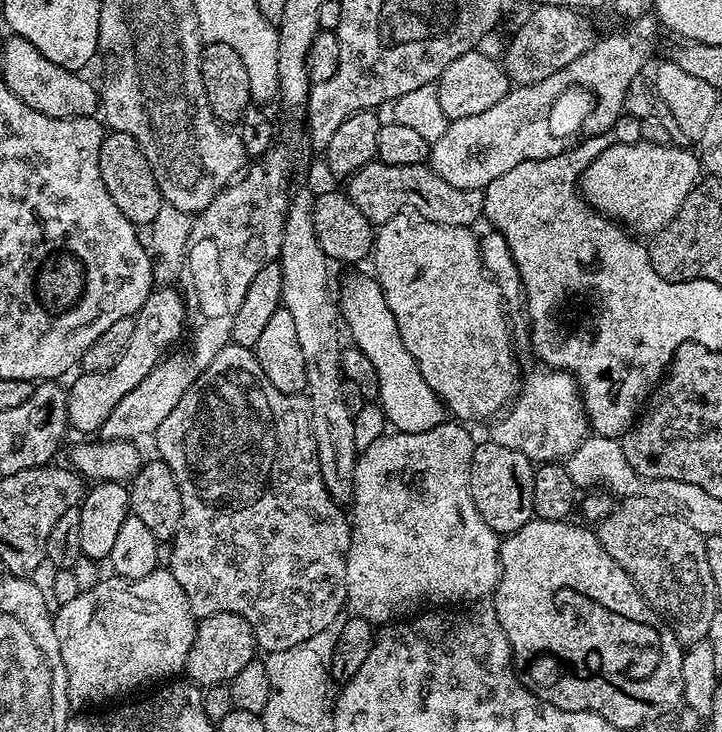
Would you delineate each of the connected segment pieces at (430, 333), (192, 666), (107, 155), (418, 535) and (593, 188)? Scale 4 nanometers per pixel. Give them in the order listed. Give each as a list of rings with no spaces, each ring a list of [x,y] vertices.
[[[408,214],[392,216],[385,224],[379,225],[370,257],[371,263],[376,263],[376,269],[374,269],[376,281],[380,283],[380,289],[386,298],[386,306],[390,306],[390,314],[394,314],[394,322],[398,322],[398,334],[402,334],[402,342],[406,346],[406,350],[410,350],[414,362],[422,370],[422,378],[426,378],[429,386],[444,401],[447,411],[451,415],[453,412],[456,415],[453,417],[460,422],[484,420],[487,416],[494,415],[503,406],[504,399],[507,398],[508,391],[512,388],[512,376],[510,373],[504,372],[504,367],[512,360],[512,336],[508,333],[508,320],[504,317],[506,303],[501,295],[501,285],[489,275],[488,269],[480,261],[480,241],[477,233],[474,233],[472,228],[435,224],[429,220],[413,218]]]
[[[219,612],[203,617],[197,623],[194,644],[184,663],[187,679],[197,686],[227,685],[251,660],[257,659],[258,645],[252,628],[238,614]]]
[[[109,131],[100,147],[100,169],[102,182],[110,198],[114,198],[114,206],[118,206],[122,214],[126,214],[131,224],[150,226],[165,202],[158,190],[158,182],[154,178],[150,162],[138,141],[130,134]]]
[[[445,422],[434,426],[434,430],[422,430],[422,434],[393,431],[392,436],[383,434],[357,455],[356,465],[352,471],[352,498],[350,501],[352,541],[346,562],[346,586],[348,587],[346,604],[349,609],[352,608],[351,611],[355,615],[361,616],[373,626],[383,626],[389,622],[399,621],[401,618],[419,613],[429,606],[452,606],[455,605],[452,604],[455,600],[479,601],[495,589],[496,582],[500,579],[501,537],[490,526],[486,526],[482,514],[478,514],[478,510],[474,506],[474,498],[468,489],[468,471],[477,441],[472,440],[471,434],[464,428],[467,427],[460,422]]]
[[[644,140],[637,144],[609,143],[602,150],[602,154],[598,154],[598,158],[594,158],[594,162],[590,162],[590,166],[586,166],[579,173],[578,191],[585,202],[601,216],[627,226],[633,233],[655,234],[668,225],[670,218],[674,218],[677,208],[682,206],[682,202],[701,176],[700,158],[695,151],[687,152],[686,149],[675,148],[672,144],[647,144]]]

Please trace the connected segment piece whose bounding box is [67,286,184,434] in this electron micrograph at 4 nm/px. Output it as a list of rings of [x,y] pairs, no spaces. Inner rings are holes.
[[[160,286],[149,294],[138,313],[134,338],[130,338],[130,346],[126,346],[122,358],[118,358],[118,362],[114,362],[114,366],[110,366],[110,370],[105,372],[80,374],[73,382],[72,388],[67,389],[68,423],[73,429],[92,434],[99,433],[102,422],[106,422],[110,410],[114,410],[114,406],[118,406],[118,402],[122,402],[122,398],[130,394],[130,390],[134,390],[134,386],[138,386],[138,382],[142,382],[142,378],[146,378],[150,370],[154,370],[156,363],[162,359],[164,344],[174,343],[180,328],[182,332],[183,310],[184,297],[175,287]]]

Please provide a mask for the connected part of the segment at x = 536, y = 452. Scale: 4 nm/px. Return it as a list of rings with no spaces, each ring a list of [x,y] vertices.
[[[546,366],[541,369],[532,382],[532,402],[526,403],[522,411],[496,423],[489,436],[493,443],[518,450],[534,464],[565,459],[580,447],[576,441],[576,416],[585,416],[583,401],[573,377],[568,372],[551,370]]]

